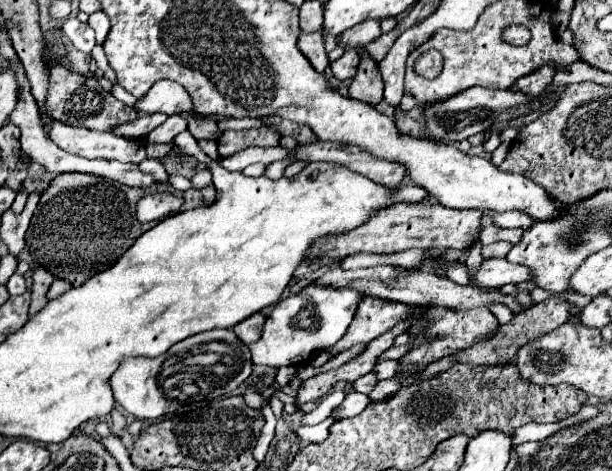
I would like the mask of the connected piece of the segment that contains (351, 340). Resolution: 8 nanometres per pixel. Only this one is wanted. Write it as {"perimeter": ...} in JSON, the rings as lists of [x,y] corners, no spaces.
{"perimeter":[[[365,296],[361,298],[357,306],[357,314],[353,322],[349,324],[347,332],[343,334],[343,338],[325,350],[329,354],[341,354],[355,344],[367,346],[371,340],[393,330],[399,322],[407,320],[409,316],[413,316],[411,306],[403,302],[391,302],[391,300],[375,298],[375,296]]]}

